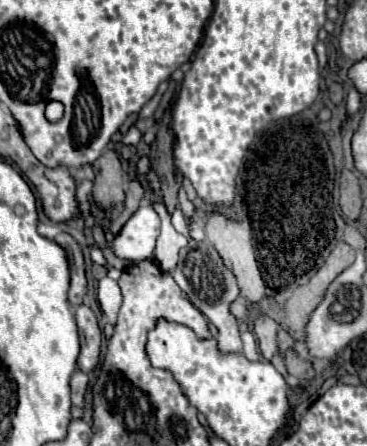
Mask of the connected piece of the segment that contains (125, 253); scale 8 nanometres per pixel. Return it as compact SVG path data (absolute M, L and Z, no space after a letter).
M143 204L125 222L121 232L115 234L111 248L115 256L129 262L139 262L141 258L153 256L157 236L159 236L159 216L149 204Z

